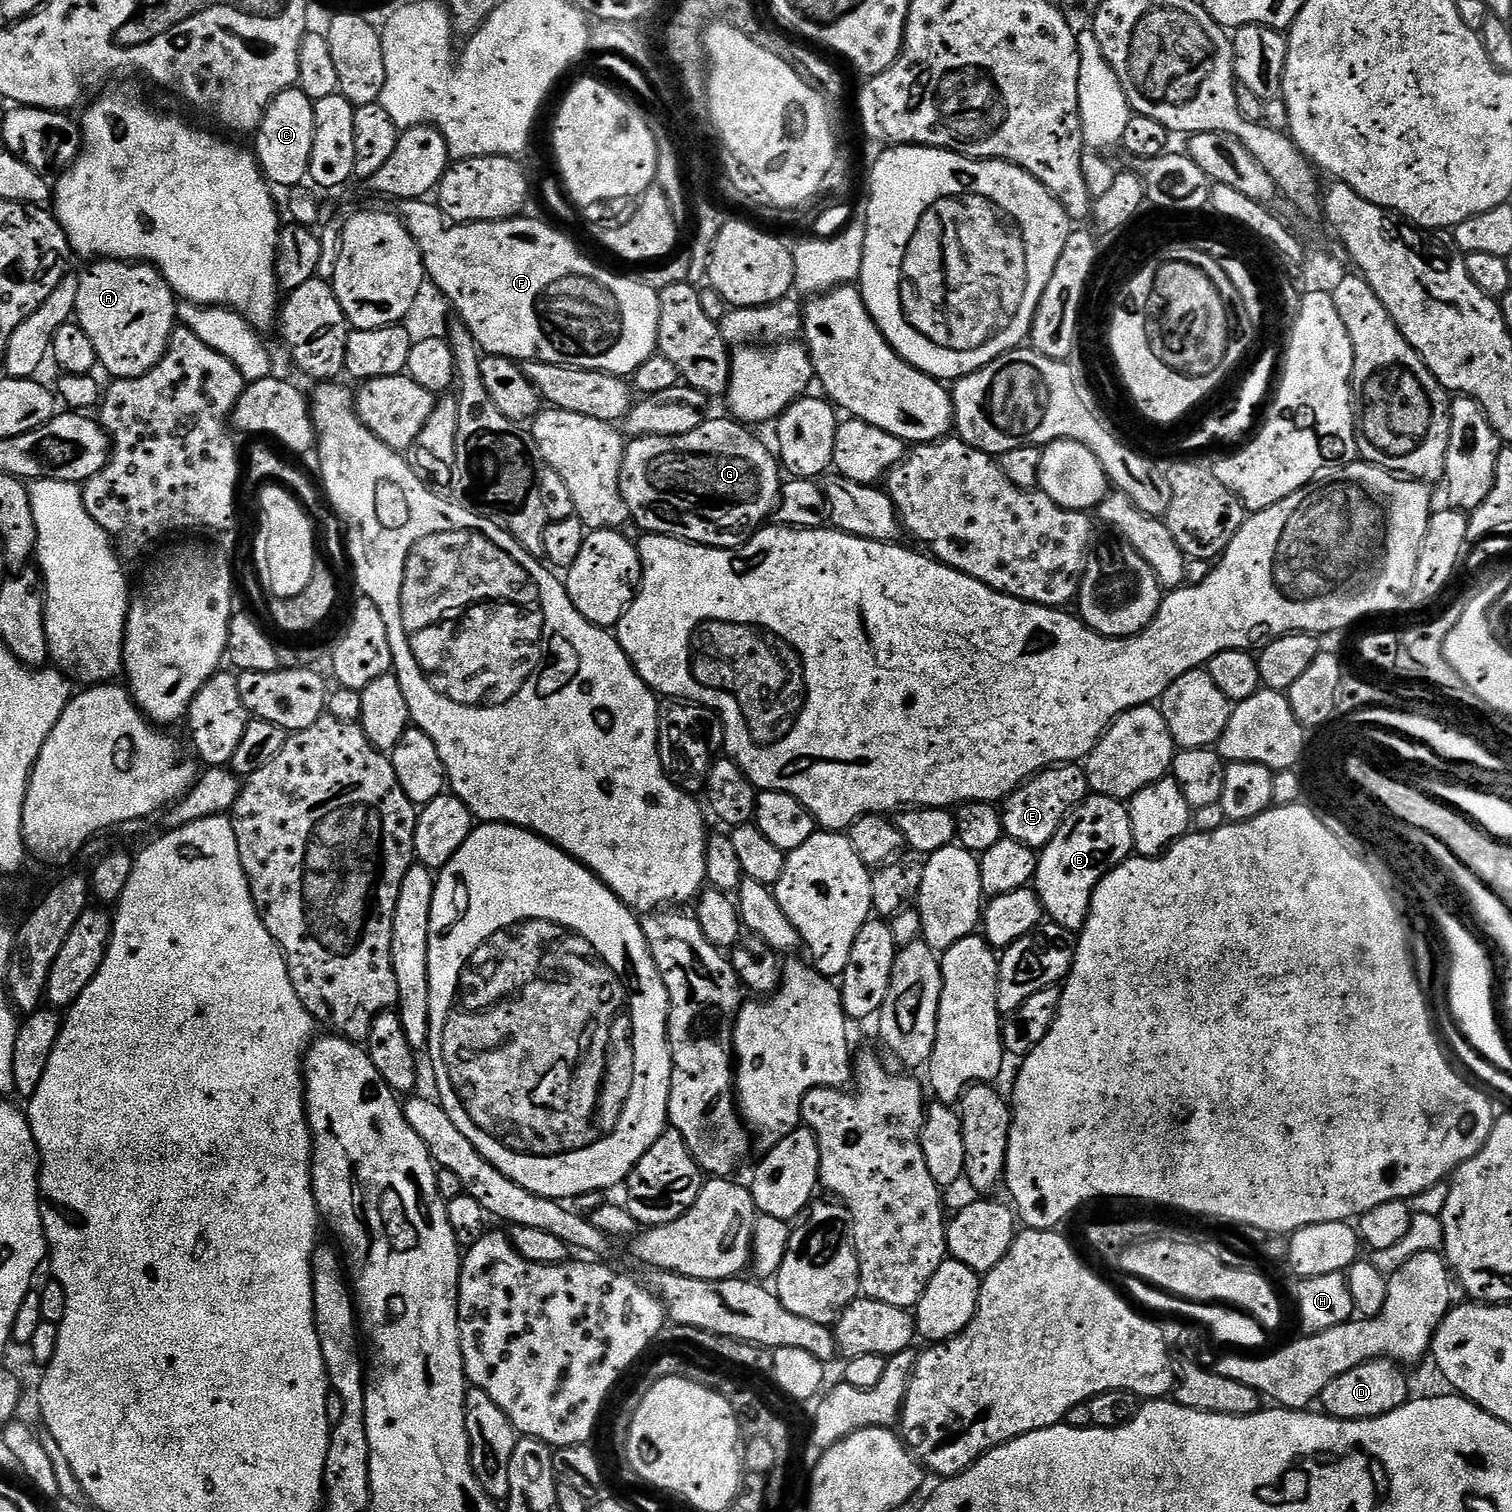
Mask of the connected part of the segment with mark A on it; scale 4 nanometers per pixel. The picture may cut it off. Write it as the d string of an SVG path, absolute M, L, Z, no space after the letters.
M103 258L89 264L92 265L78 276L75 323L94 342L99 367L105 368L109 377L138 378L166 354L178 324L178 297L151 264Z

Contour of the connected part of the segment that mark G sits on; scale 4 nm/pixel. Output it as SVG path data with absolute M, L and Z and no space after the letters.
M708 418L696 429L681 436L641 436L633 439L625 447L620 489L622 490L622 498L628 507L629 517L634 521L634 524L636 520L638 527L644 528L640 530L657 536L673 536L679 540L688 540L691 544L704 544L708 548L738 548L767 521L764 520L767 516L769 519L775 513L782 487L782 468L774 455L773 449L771 447L768 449L754 433L747 432L747 430L752 430L745 427L743 423L732 418L727 419L713 420L713 418Z

